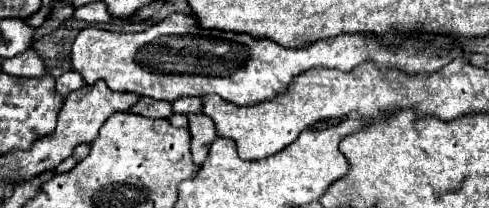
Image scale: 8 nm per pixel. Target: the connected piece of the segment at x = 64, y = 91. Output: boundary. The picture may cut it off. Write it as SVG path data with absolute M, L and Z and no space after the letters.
M65 72L65 74L61 74L59 78L57 78L57 82L55 82L55 88L57 88L57 92L65 98L69 92L73 92L73 90L79 90L83 86L83 78L77 74L77 72Z

